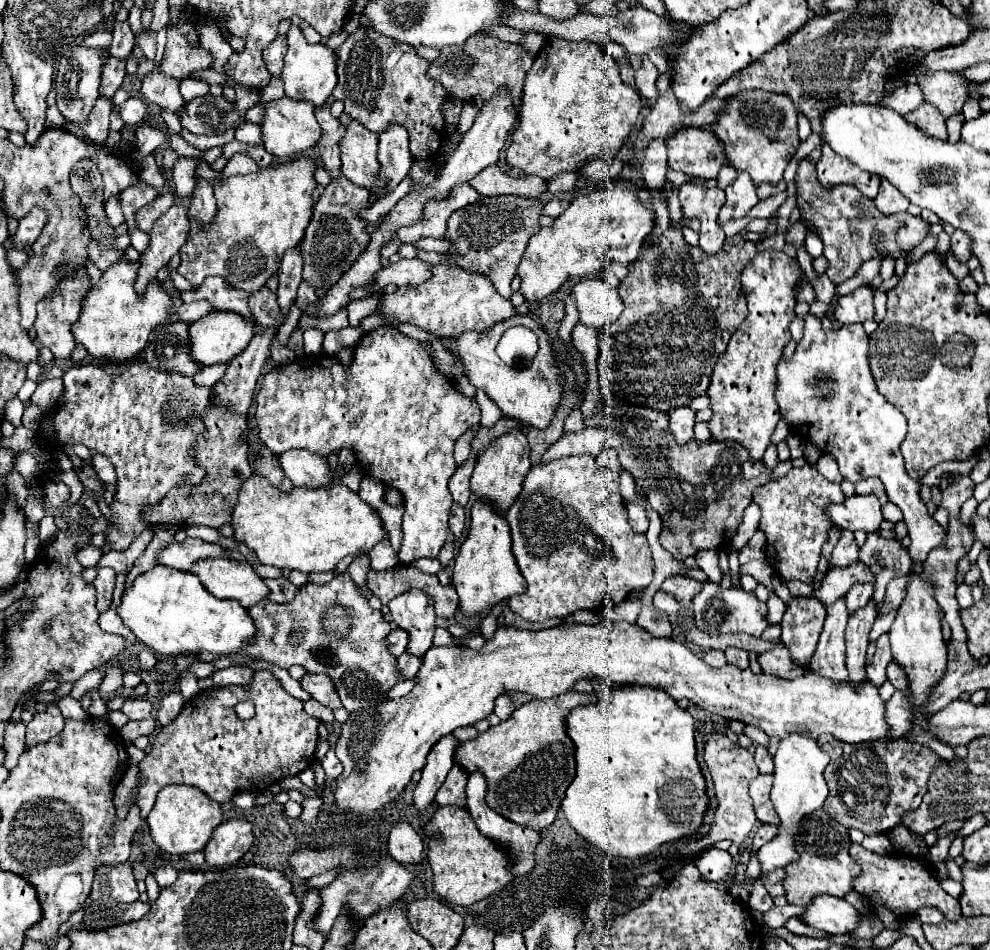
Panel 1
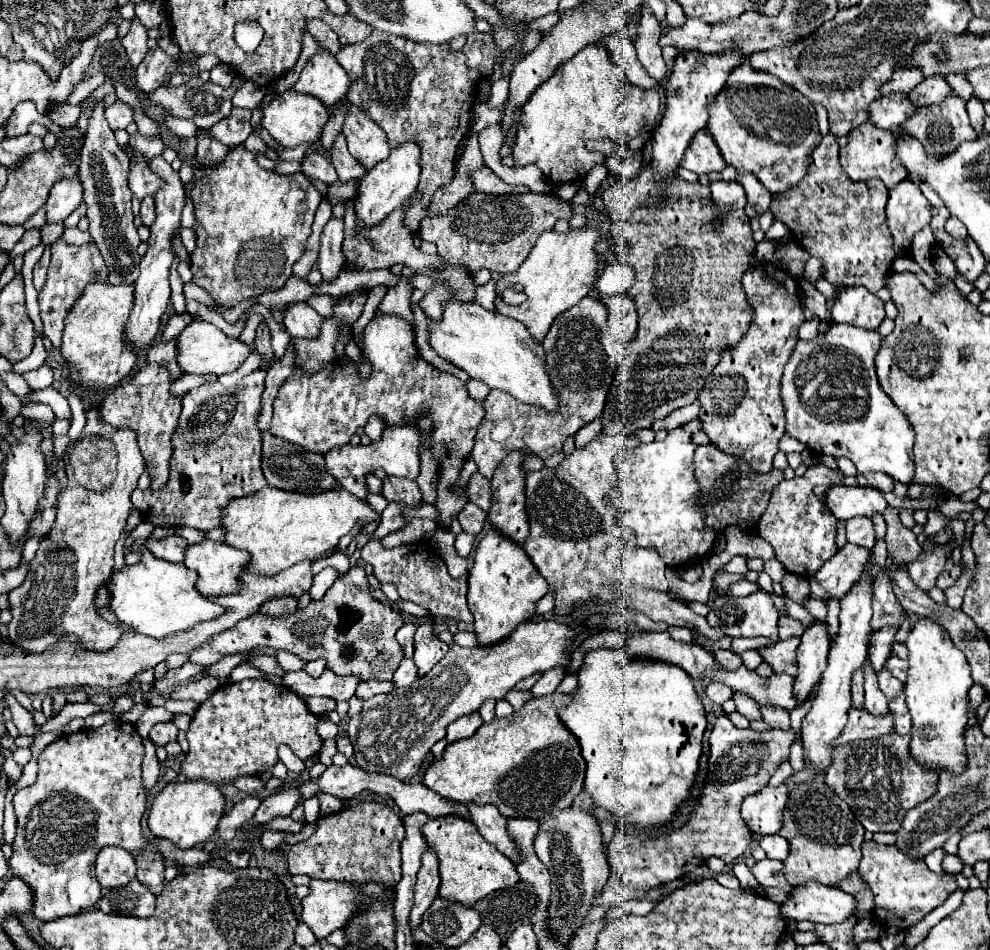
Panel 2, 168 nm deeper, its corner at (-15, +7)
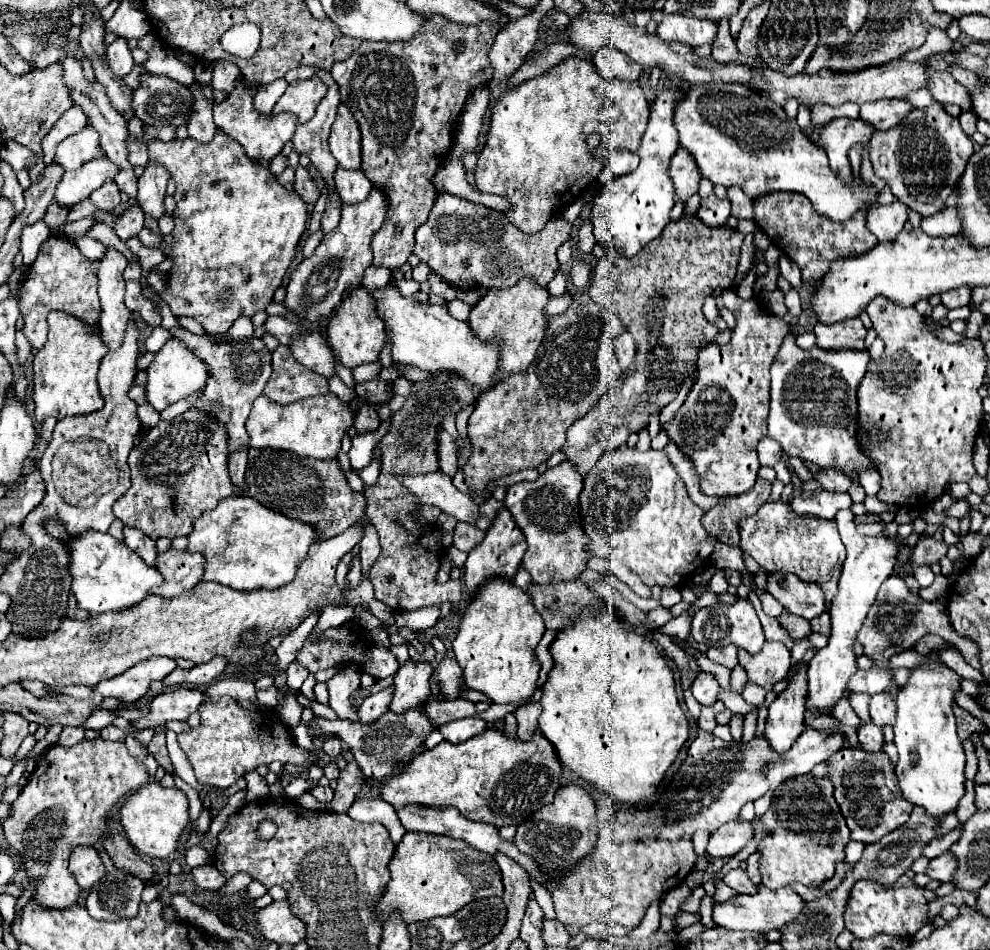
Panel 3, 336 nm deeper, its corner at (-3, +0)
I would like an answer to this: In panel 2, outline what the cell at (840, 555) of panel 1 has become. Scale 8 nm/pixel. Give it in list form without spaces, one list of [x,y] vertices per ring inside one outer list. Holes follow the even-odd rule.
[[[853,543],[841,547],[835,557],[831,557],[813,577],[809,577],[809,597],[819,601],[841,599],[853,587],[869,553],[869,549]]]

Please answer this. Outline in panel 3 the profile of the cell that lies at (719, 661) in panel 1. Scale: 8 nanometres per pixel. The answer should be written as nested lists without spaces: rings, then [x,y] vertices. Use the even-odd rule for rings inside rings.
[[[699,672],[699,676],[695,678],[691,690],[693,690],[693,696],[695,696],[695,700],[697,700],[699,704],[711,706],[711,704],[715,702],[717,692],[719,692],[719,682],[717,682],[717,678],[715,678],[713,674],[709,674],[709,672]]]

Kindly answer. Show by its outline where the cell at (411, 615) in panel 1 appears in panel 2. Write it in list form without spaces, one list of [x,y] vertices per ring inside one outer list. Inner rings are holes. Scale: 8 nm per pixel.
[[[431,621],[419,625],[415,633],[415,657],[413,657],[417,665],[417,677],[421,679],[423,675],[427,675],[427,671],[431,671],[431,667],[445,657],[447,649],[449,649],[447,643],[439,641],[437,635],[433,633]]]

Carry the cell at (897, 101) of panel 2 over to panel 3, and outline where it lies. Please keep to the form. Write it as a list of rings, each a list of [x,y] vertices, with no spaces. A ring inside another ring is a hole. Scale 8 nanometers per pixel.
[[[835,118],[831,122],[827,122],[823,126],[823,130],[819,130],[819,136],[815,138],[815,144],[823,146],[827,156],[829,156],[829,164],[831,170],[841,174],[841,178],[851,184],[853,182],[853,170],[851,164],[847,160],[847,152],[851,146],[857,144],[867,144],[873,136],[875,128],[873,124],[861,120],[861,118]]]

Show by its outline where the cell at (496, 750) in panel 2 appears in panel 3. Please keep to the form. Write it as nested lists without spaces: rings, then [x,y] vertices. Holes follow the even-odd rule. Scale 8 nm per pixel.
[[[487,728],[485,732],[469,738],[467,742],[451,744],[443,740],[433,750],[417,754],[401,774],[387,780],[387,784],[381,790],[381,798],[387,800],[395,810],[403,804],[455,806],[461,814],[465,814],[465,818],[473,822],[487,822],[501,828],[509,824],[519,826],[519,822],[525,822],[531,814],[549,804],[561,786],[563,786],[563,766],[559,762],[553,744],[541,732],[533,732],[529,740],[521,740],[519,736],[515,738],[507,736],[503,730]]]

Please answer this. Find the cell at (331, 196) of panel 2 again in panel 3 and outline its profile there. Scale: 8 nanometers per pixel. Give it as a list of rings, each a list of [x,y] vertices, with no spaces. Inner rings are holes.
[[[297,166],[295,170],[295,192],[307,202],[307,204],[315,204],[321,196],[317,184],[313,182],[313,178],[309,176],[309,172],[303,166]]]

